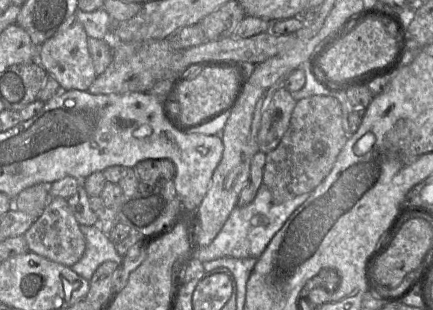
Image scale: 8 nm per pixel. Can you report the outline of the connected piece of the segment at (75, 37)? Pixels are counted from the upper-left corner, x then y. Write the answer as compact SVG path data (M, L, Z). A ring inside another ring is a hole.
M74 21L67 29L59 31L38 47L37 61L49 77L57 80L62 90L88 91L95 80L97 73L88 50L88 38L82 24Z

